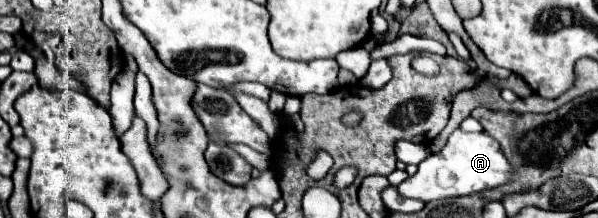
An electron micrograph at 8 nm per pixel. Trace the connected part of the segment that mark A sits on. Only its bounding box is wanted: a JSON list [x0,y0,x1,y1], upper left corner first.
[398,129,514,201]

